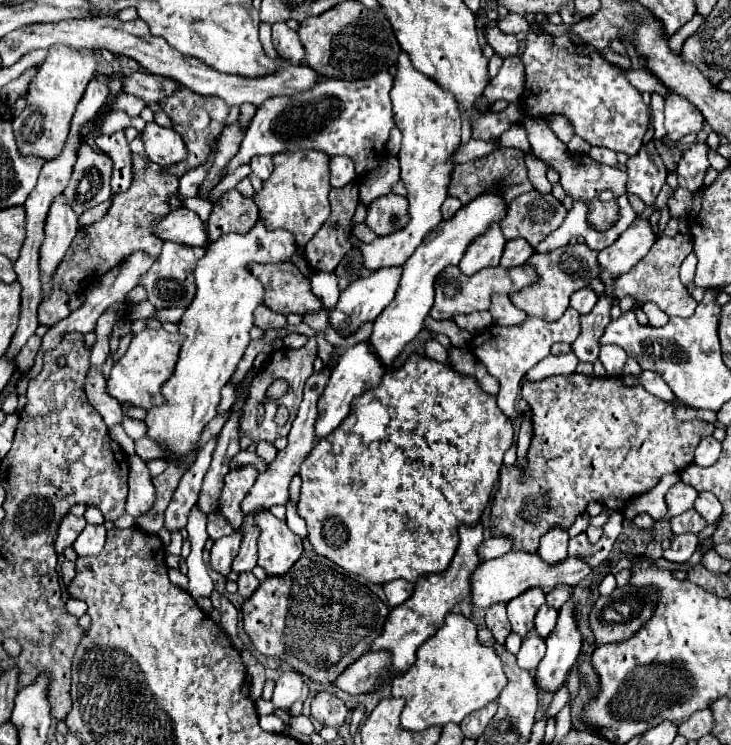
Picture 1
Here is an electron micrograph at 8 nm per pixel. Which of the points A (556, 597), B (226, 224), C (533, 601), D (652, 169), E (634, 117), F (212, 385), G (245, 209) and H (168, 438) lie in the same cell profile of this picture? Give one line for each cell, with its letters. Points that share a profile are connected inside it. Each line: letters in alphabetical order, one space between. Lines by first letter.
A
B G
C
D
E
F H

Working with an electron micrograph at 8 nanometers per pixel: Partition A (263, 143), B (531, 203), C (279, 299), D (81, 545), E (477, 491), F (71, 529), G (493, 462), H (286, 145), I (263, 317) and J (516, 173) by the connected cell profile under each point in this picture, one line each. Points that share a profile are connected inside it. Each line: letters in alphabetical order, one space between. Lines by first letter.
A H
B
C
D
E G
F
I
J

